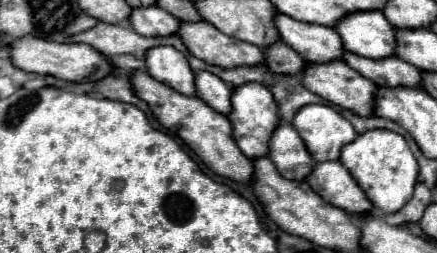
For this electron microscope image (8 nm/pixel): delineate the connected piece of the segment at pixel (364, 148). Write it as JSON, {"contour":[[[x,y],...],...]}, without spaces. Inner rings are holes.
{"contour":[[[371,130],[359,134],[351,144],[343,146],[339,162],[351,172],[351,176],[357,180],[361,190],[373,202],[373,206],[383,214],[399,212],[413,196],[417,176],[419,176],[419,164],[411,148],[407,146],[405,138],[397,132]]]}

